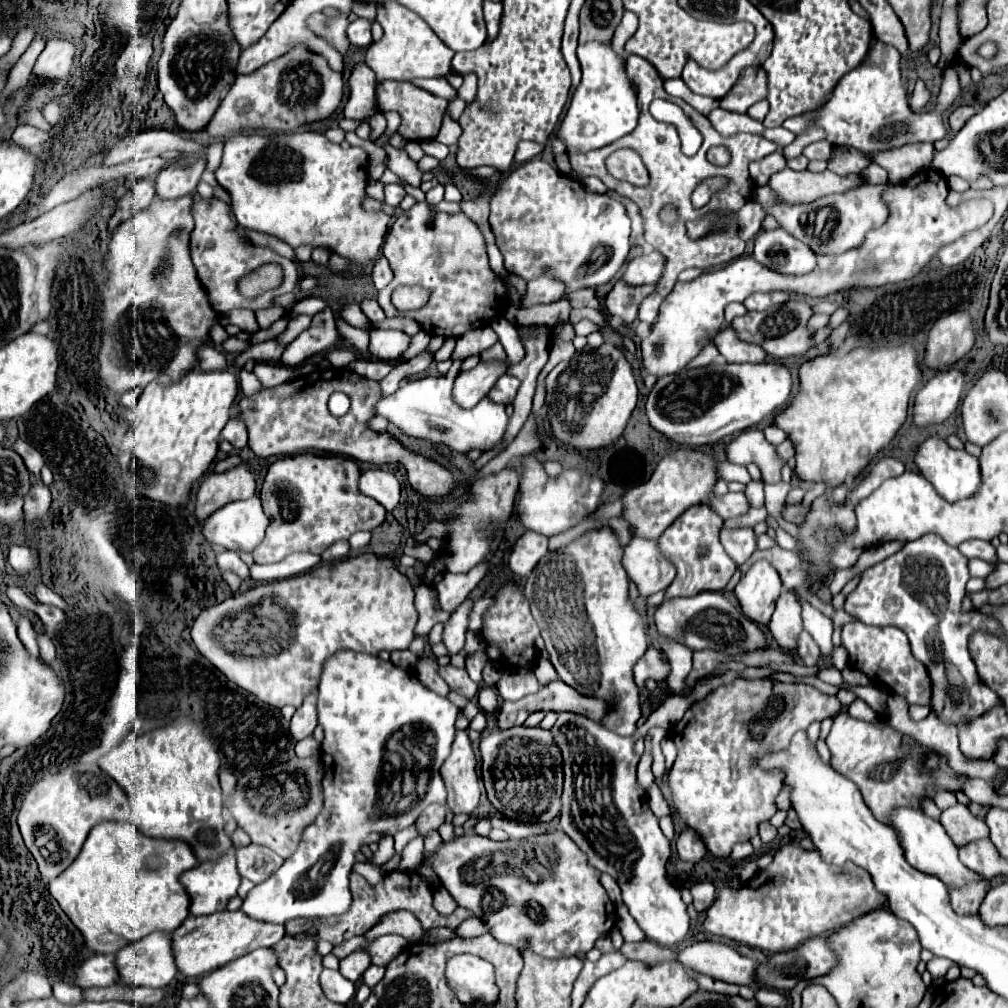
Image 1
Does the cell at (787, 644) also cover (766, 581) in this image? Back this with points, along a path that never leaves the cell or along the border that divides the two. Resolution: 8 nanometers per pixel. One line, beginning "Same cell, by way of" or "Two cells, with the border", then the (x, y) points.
Two cells, with the border (766, 627), (774, 615), (776, 602), (783, 589)

